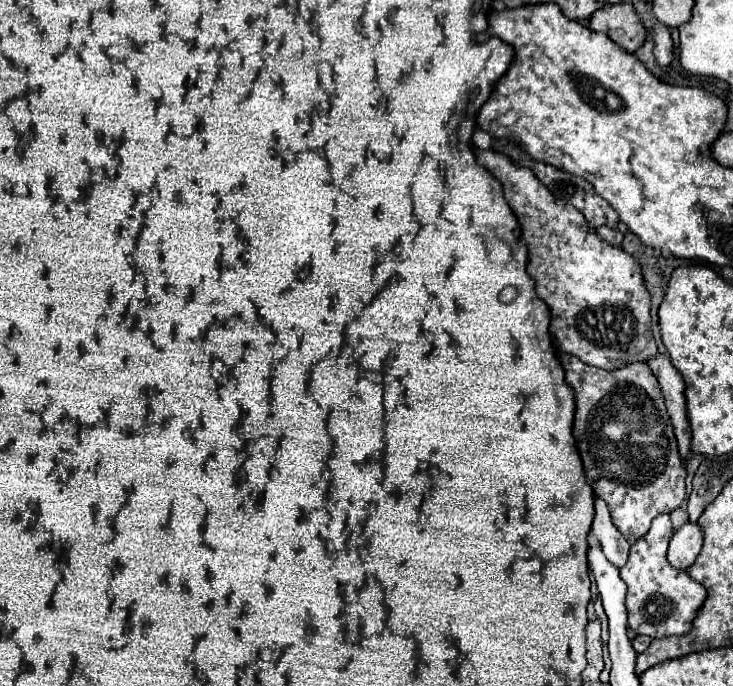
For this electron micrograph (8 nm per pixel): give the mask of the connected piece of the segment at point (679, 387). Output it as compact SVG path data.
M657 352L655 356L651 356L651 360L647 364L651 366L651 370L655 372L655 376L659 380L661 392L665 396L667 410L669 410L673 426L675 426L675 436L679 442L681 458L687 462L691 456L691 450L689 450L691 432L689 432L689 424L687 424L687 416L685 416L685 396L683 396L685 382L681 378L679 370L671 364L667 354Z

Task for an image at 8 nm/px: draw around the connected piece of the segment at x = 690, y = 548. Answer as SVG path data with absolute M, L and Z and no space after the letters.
M685 522L673 536L667 552L667 560L671 566L679 570L687 570L703 548L703 530L699 524Z

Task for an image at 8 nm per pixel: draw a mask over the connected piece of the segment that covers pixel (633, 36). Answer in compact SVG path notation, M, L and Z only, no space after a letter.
M605 4L595 10L589 18L589 28L593 32L607 34L613 42L617 42L625 52L635 52L645 40L645 26L635 14L633 4Z

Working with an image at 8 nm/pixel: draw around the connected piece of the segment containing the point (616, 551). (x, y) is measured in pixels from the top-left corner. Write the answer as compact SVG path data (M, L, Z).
M595 496L595 520L591 534L601 542L609 562L613 562L617 568L623 568L631 546L627 544L627 540L623 540L623 534L611 524L611 514L607 512L607 504L599 496Z

